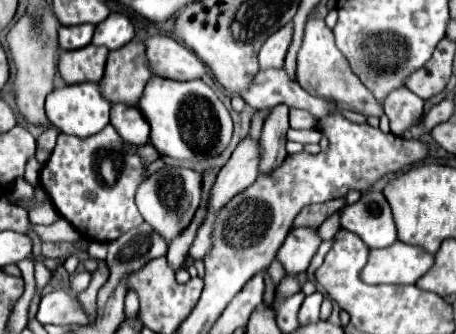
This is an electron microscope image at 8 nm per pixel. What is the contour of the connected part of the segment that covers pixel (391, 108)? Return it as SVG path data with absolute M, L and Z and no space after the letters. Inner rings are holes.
M399 88L389 94L383 102L383 108L389 116L390 130L395 136L407 132L423 116L423 100L409 92L409 88Z

